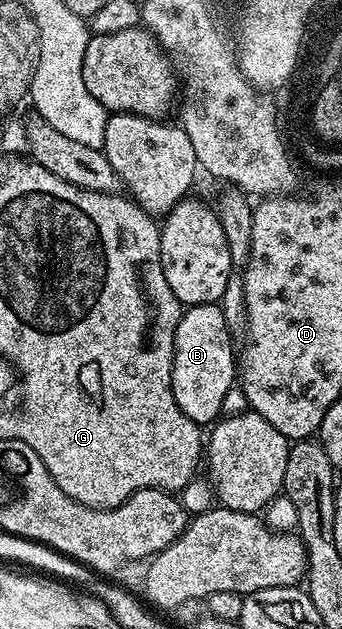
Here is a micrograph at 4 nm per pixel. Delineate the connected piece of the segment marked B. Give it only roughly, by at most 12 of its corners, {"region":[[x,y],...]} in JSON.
{"region":[[220,304],[190,305],[175,331],[179,411],[209,427],[239,377]]}

